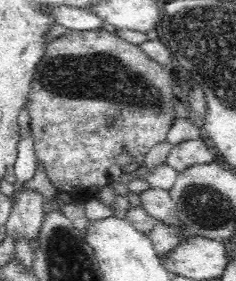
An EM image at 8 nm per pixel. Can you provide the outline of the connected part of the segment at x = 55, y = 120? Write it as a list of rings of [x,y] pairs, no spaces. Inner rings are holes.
[[[105,29],[71,30],[55,40],[48,41],[45,44],[45,55],[42,57],[40,64],[38,64],[36,72],[34,72],[34,80],[31,84],[31,91],[28,94],[29,101],[25,104],[25,108],[27,108],[31,118],[30,127],[34,139],[35,154],[40,162],[42,162],[46,176],[57,192],[68,193],[74,201],[86,202],[94,198],[95,194],[100,192],[102,188],[109,186],[108,168],[115,163],[115,158],[118,158],[120,154],[128,152],[137,160],[137,164],[142,164],[144,155],[152,146],[167,140],[168,131],[172,126],[173,120],[176,118],[176,114],[173,111],[173,102],[176,100],[174,84],[176,84],[176,77],[172,73],[171,67],[150,60],[144,54],[144,51],[140,50],[140,46],[130,44]]]

